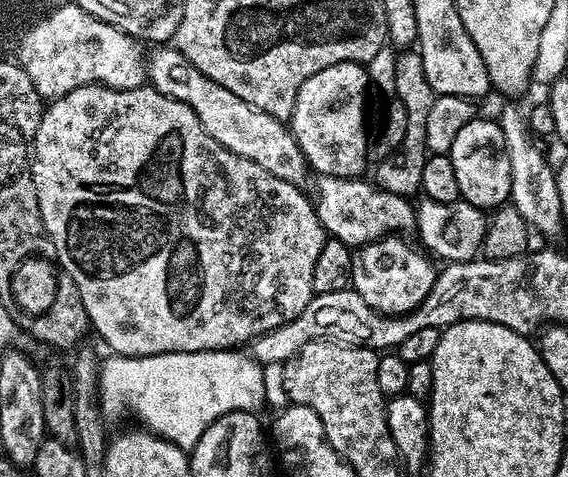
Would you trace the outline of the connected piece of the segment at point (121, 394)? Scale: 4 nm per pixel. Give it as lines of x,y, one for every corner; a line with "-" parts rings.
229,349
226,351
199,351
198,353
182,353
175,351
174,353
158,353
157,355
147,355
146,357
126,357
125,355
109,354
99,364
99,405
100,410
105,416
120,415
123,411
133,411
141,428
147,429
154,435
160,435
166,441
170,441
174,445
181,447
186,453
191,452
192,448
198,445
198,441
202,437
202,433
206,433
206,429
211,425
219,415
225,415
230,411
251,411
259,412
259,407
265,406
264,401
264,368
252,358
251,354
245,353
240,349

